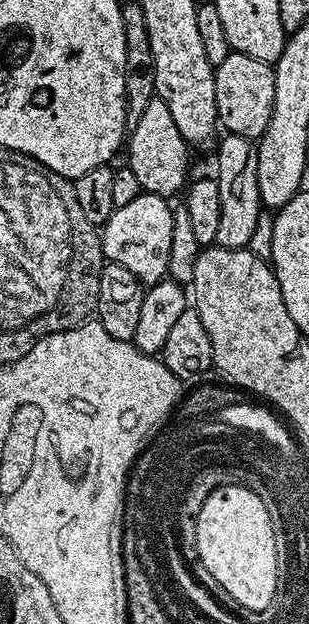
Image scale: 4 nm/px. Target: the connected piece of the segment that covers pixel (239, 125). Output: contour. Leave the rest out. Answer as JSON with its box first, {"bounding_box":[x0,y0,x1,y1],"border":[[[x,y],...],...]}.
{"bounding_box":[214,51,274,141],"border":[[[231,51],[225,62],[214,65],[214,70],[219,124],[227,127],[226,131],[232,136],[258,141],[265,134],[265,126],[269,126],[269,114],[273,114],[274,67],[257,58],[249,58],[249,54]]]}

